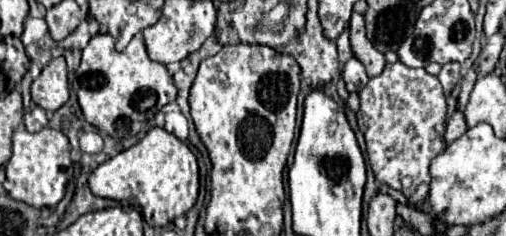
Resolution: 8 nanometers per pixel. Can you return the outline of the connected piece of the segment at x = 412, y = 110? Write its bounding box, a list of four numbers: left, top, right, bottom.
[357,61,447,205]

